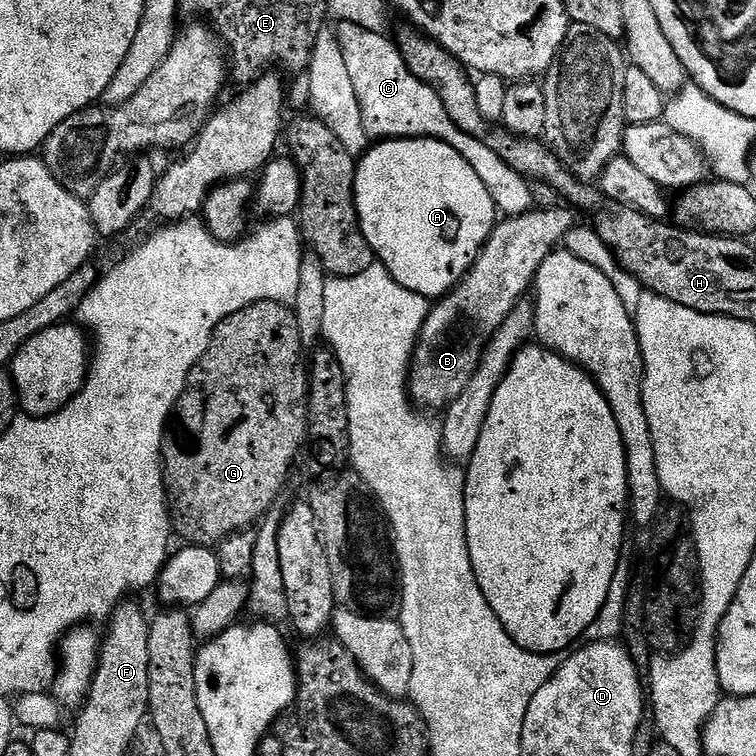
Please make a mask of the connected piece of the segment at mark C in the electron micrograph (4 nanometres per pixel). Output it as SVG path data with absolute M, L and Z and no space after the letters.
M342 24L336 28L336 37L344 51L354 94L358 94L358 106L362 106L362 126L366 126L368 137L376 142L422 139L446 142L454 146L454 150L470 162L474 174L482 178L482 186L490 190L497 213L510 217L533 211L532 184L528 177L502 162L484 140L466 134L466 130L460 130L454 124L454 118L446 112L440 95L408 69L399 47L393 41L391 44L387 35L370 34L370 30L362 30L362 26Z

